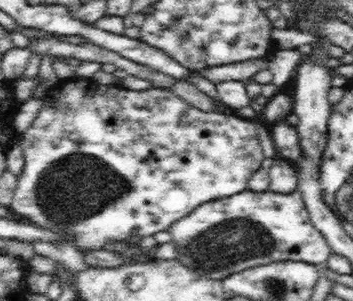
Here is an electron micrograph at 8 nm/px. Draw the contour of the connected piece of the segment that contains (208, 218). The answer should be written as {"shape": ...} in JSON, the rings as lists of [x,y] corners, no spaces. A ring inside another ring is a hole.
{"shape":[[[299,189],[291,193],[275,193],[271,190],[255,192],[243,190],[229,197],[208,201],[196,207],[189,215],[182,217],[169,226],[167,231],[177,244],[178,251],[189,268],[199,272],[199,275],[221,280],[233,272],[268,264],[272,261],[304,261],[310,264],[325,264],[326,259],[333,254],[323,234],[311,222],[309,210],[301,197]]]}

